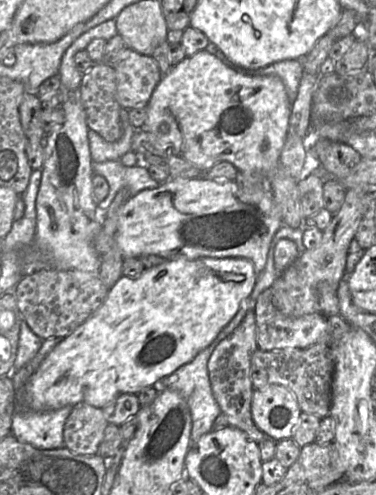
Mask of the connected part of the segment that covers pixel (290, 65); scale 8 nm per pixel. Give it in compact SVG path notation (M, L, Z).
M288 59L272 63L257 70L245 70L234 67L238 72L251 76L275 75L279 77L286 89L291 105L295 101L303 74L302 60Z

